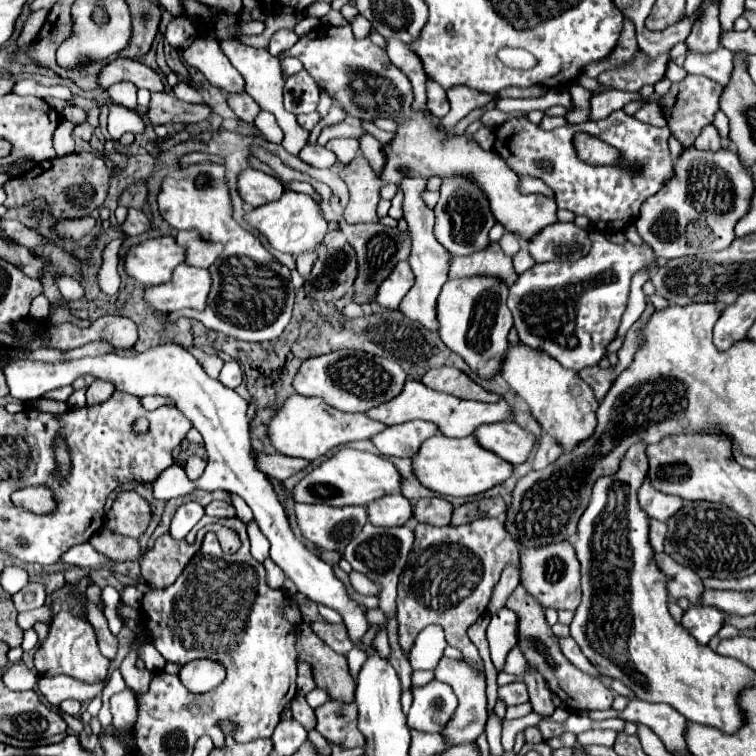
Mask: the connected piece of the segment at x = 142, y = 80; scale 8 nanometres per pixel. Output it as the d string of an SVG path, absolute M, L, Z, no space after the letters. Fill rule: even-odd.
M116 58L114 62L106 64L104 70L100 70L98 86L102 90L108 90L116 82L132 82L138 88L146 88L150 92L164 92L160 76L152 68L130 58Z

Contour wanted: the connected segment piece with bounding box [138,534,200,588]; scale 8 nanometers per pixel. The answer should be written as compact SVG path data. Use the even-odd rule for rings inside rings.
M162 534L156 544L140 556L142 576L150 588L170 586L190 558L198 552L200 542L188 544L186 540L174 540L170 534Z

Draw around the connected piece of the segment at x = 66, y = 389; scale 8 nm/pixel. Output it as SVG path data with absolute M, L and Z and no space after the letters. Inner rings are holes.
M62 386L62 388L56 388L56 390L50 390L48 394L44 394L42 398L48 398L48 400L58 400L58 402L66 402L68 396L74 392L72 386Z

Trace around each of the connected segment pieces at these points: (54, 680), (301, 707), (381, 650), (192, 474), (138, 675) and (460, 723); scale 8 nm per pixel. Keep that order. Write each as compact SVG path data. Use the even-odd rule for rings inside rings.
M64 674L54 677L41 677L38 680L38 690L50 704L60 704L62 700L74 698L74 700L92 700L94 696L102 694L104 682L98 684L86 684L79 680L72 680L70 676Z
M296 696L290 706L294 720L298 720L306 730L314 730L316 728L316 716L314 710L306 704L306 700L302 696Z
M382 628L378 632L376 638L372 642L372 645L376 648L376 650L382 657L389 656L391 648L388 642L387 631L385 628Z
M192 456L192 458L188 460L188 464L186 464L186 468L184 468L184 470L186 470L188 478L196 480L196 478L200 478L200 476L202 476L204 468L206 468L206 460L204 460L204 458L200 458L200 456Z
M128 652L128 656L120 664L120 670L122 670L126 686L134 690L134 692L148 690L154 676L154 673L146 668L140 670L136 667L136 652Z
M442 658L438 668L434 670L436 678L440 682L446 682L452 686L454 694L458 696L458 708L452 716L452 720L448 722L448 726L444 728L444 736L448 738L448 742L452 744L462 744L462 742L474 742L486 726L486 676L484 672L474 670L464 658L462 660L452 660L452 658Z

